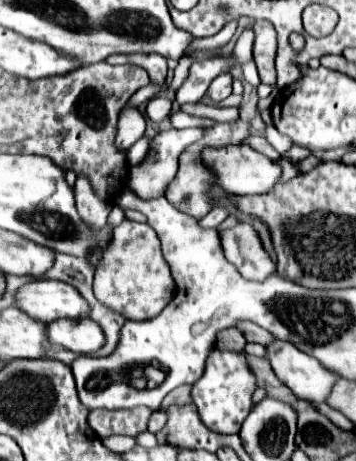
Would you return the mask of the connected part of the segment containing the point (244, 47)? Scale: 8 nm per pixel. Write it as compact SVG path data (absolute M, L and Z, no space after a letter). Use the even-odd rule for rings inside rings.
M244 29L242 35L236 41L236 47L234 47L234 59L238 63L244 63L252 57L252 43L254 43L254 33L252 29Z

